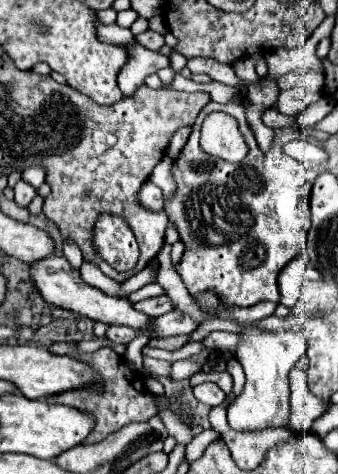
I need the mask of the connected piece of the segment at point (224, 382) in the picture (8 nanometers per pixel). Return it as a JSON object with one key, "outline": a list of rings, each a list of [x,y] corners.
{"outline":[[[198,372],[190,378],[190,386],[198,386],[202,382],[214,382],[218,384],[226,394],[232,390],[232,376],[228,372]]]}

